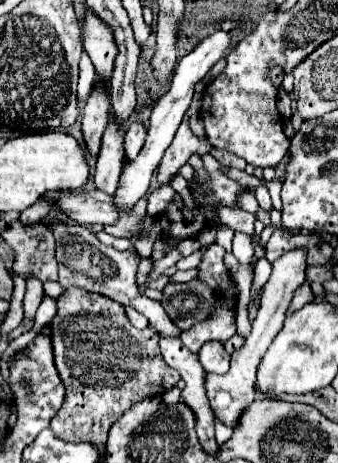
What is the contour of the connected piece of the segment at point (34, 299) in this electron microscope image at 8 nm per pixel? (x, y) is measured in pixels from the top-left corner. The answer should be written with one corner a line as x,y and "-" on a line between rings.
29,278
27,280
27,292
25,292
25,300
23,300
23,308
25,308
25,318
33,318
41,300
43,300
43,284
37,278

